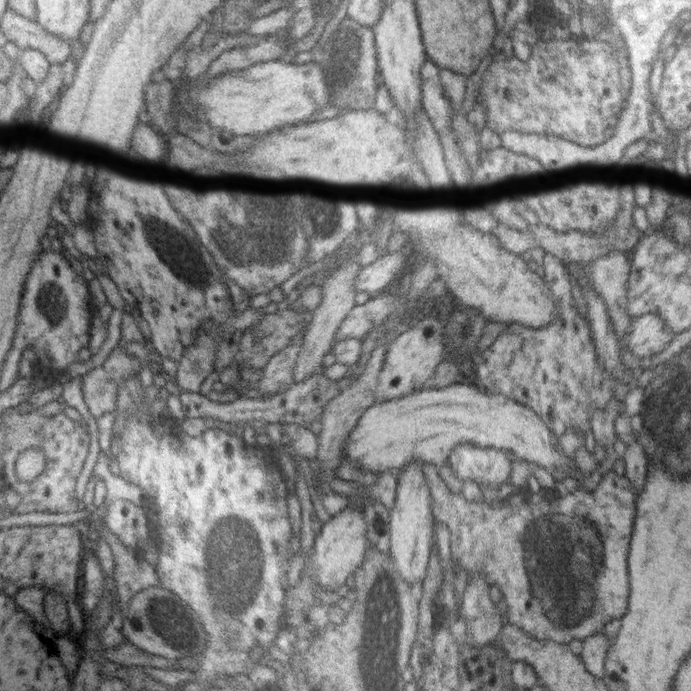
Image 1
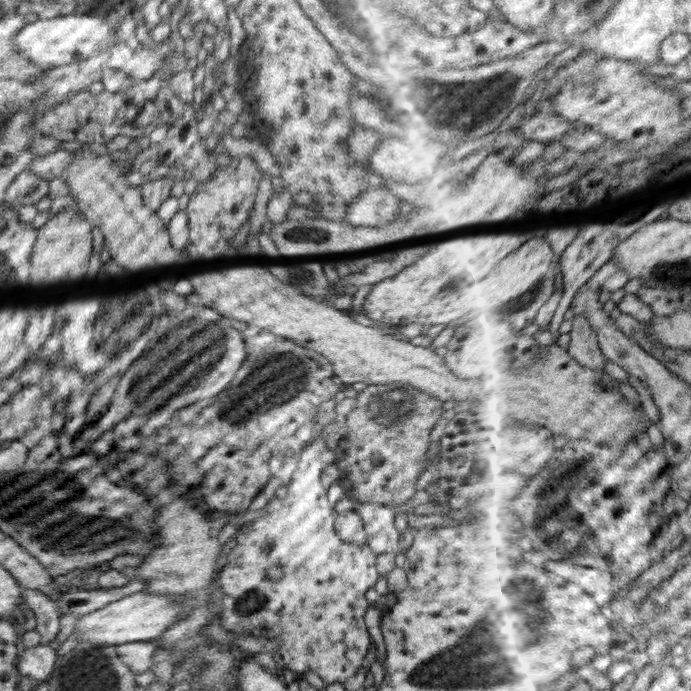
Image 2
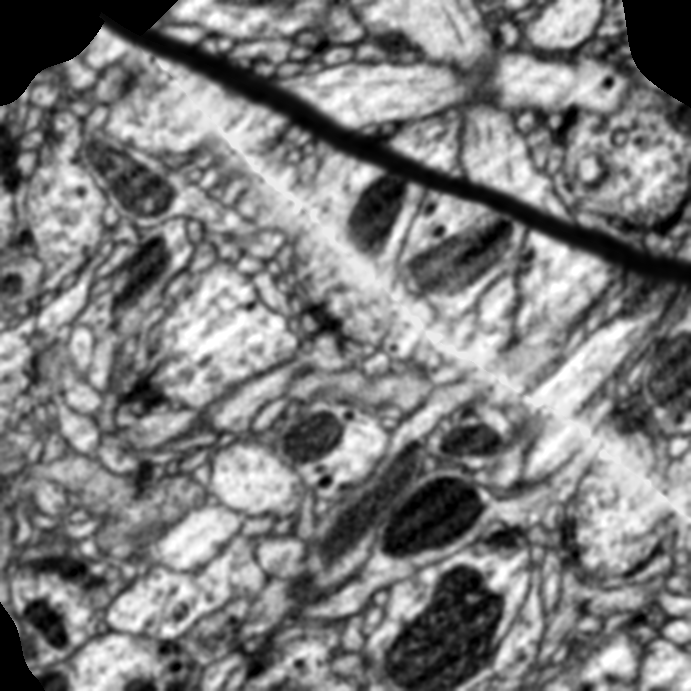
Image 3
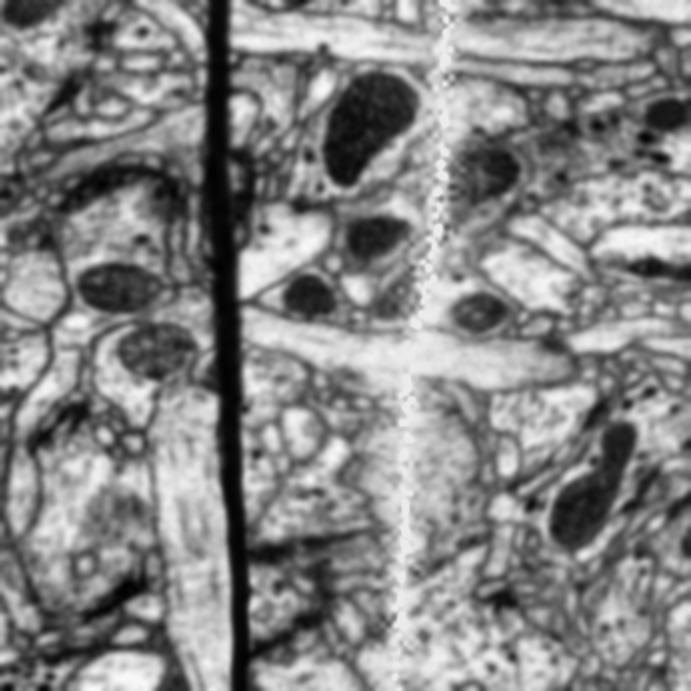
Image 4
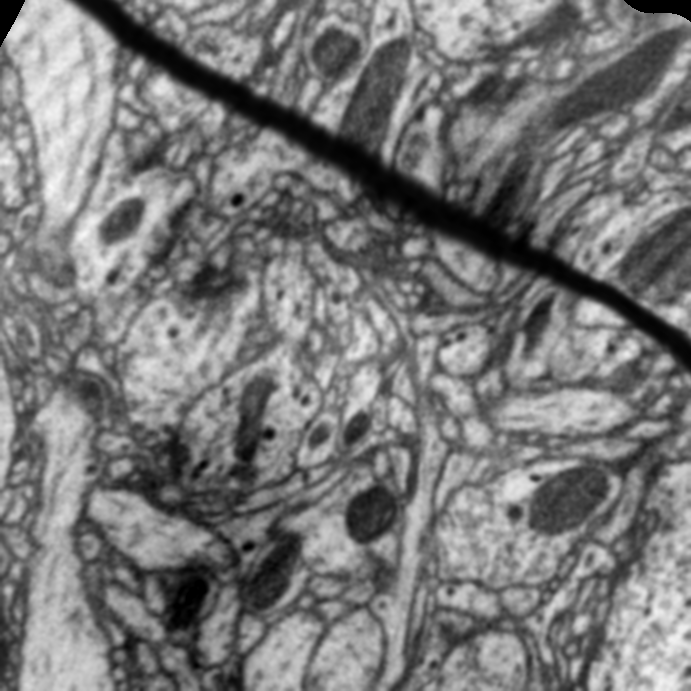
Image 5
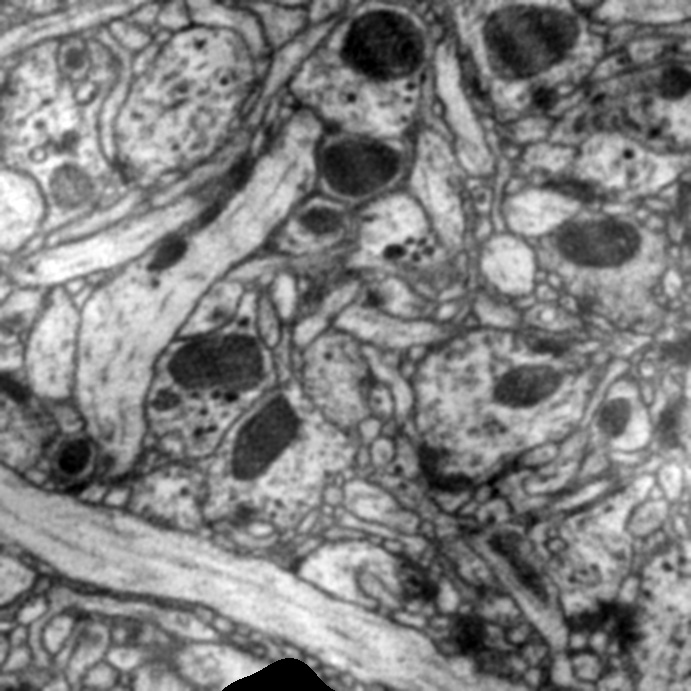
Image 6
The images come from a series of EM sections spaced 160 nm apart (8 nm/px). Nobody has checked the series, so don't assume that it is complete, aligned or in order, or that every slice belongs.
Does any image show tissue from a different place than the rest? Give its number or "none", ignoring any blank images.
none

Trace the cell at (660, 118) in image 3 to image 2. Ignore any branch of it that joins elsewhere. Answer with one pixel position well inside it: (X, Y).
(57, 509)

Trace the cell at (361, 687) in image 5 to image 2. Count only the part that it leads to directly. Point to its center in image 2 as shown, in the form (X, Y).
(62, 254)

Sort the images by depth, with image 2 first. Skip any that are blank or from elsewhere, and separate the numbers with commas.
2, 4, 3, 6, 1, 5

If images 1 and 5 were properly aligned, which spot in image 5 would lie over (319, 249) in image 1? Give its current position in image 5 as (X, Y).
(331, 410)

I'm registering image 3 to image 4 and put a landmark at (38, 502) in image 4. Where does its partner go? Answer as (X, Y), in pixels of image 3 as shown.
(663, 156)

